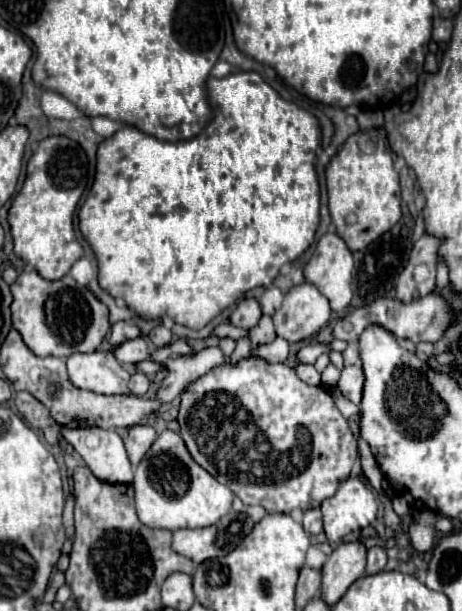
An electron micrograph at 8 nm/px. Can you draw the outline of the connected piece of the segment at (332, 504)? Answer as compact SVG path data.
M362 475L340 481L336 495L322 501L324 533L328 541L340 543L348 533L368 527L378 513L372 487Z

